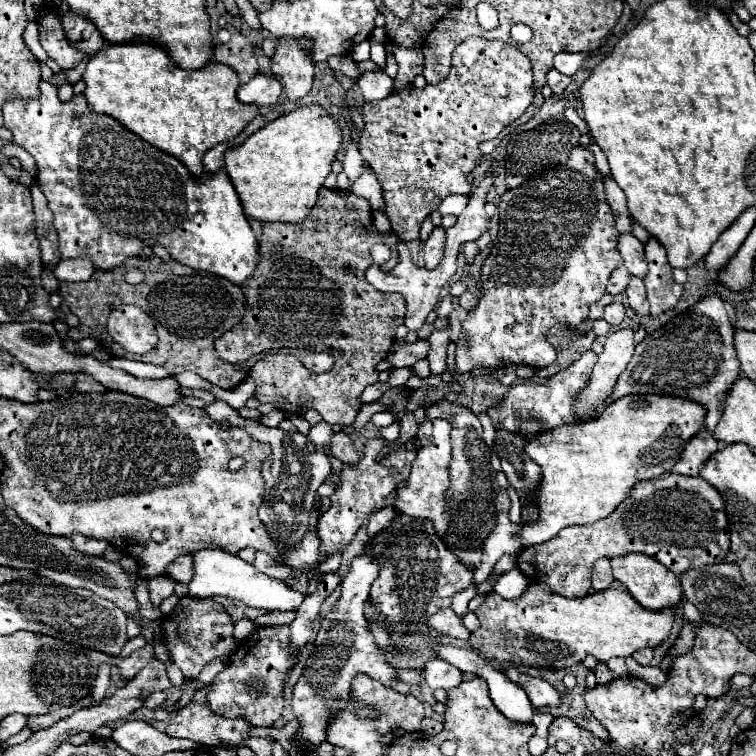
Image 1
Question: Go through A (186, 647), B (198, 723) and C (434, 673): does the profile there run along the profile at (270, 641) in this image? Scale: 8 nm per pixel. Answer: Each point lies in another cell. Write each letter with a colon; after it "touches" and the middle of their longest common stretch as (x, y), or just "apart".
A: touches (232, 652)
B: touches (223, 716)
C: apart

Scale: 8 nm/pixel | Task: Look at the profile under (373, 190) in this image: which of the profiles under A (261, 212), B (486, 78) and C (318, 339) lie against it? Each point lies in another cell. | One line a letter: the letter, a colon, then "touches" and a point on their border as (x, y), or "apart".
A: apart
B: touches (378, 181)
C: touches (362, 197)

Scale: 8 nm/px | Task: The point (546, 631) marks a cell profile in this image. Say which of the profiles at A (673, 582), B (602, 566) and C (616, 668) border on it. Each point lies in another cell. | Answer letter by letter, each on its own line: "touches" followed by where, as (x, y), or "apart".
A: touches (645, 606)
B: touches (602, 590)
C: touches (615, 656)

